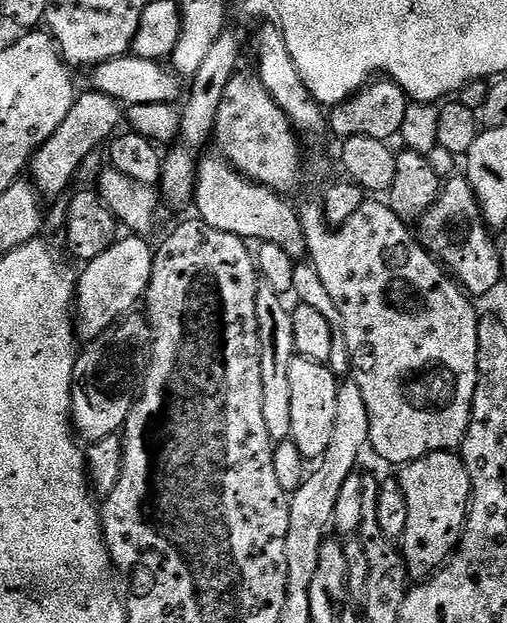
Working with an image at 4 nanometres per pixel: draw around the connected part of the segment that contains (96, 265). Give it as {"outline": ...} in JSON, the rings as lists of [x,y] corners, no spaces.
{"outline":[[[128,234],[127,239],[116,238],[115,243],[101,257],[86,260],[87,267],[77,275],[77,318],[75,330],[78,338],[90,341],[101,337],[119,322],[136,310],[144,302],[147,286],[151,283],[151,274],[155,264],[155,251],[146,238]]]}

